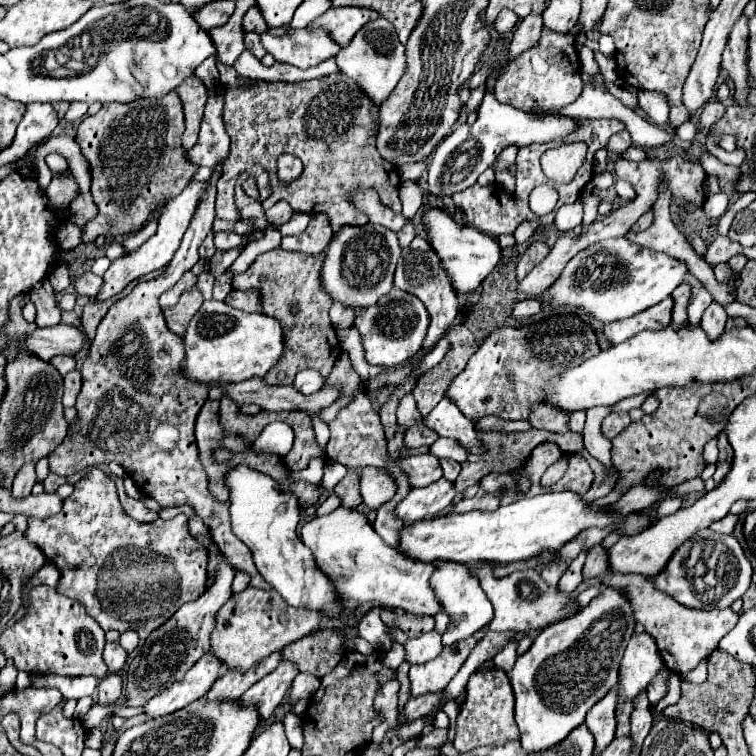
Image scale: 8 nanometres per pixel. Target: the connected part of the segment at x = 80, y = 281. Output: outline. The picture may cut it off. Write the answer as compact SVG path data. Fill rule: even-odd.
M83 272L81 276L77 276L73 280L73 286L75 286L77 294L79 296L87 296L87 298L95 298L99 288L101 288L101 284L103 284L101 276L95 276L93 272Z

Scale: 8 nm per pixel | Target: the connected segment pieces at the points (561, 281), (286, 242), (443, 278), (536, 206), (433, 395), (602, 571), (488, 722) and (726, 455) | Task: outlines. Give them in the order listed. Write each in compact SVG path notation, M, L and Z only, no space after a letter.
M627 238L603 240L581 250L569 260L561 276L541 296L541 308L561 310L563 306L575 306L585 314L597 318L599 322L611 324L655 306L657 302L665 300L665 296L671 296L671 292L683 282L689 282L693 286L692 303L687 313L691 328L695 328L700 324L705 308L713 302L713 298L703 288L703 284L689 274L685 264L669 258L667 254L629 242Z
M313 214L305 232L299 236L285 236L281 241L281 248L303 252L303 254L319 254L327 248L333 230L329 226L327 216Z
M417 236L411 242L411 246L401 252L401 258L397 262L397 270L393 276L393 286L415 294L429 312L431 324L429 324L429 330L427 330L427 336L425 336L425 342L421 348L421 358L423 358L427 352L431 352L437 346L437 342L445 336L445 332L451 328L451 324L457 316L457 294L451 288L451 282L447 280L447 274L443 272L443 268L439 268L439 258L435 256L433 248L427 244L425 238Z
M547 184L540 185L531 192L529 201L531 210L540 217L554 209L558 193L555 188Z
M465 324L453 326L445 338L451 346L447 356L437 366L427 370L427 374L417 382L417 388L413 392L417 408L423 416L431 412L431 408L435 408L435 404L447 392L451 380L465 369L469 358L479 348L479 342Z
M595 544L589 548L587 562L583 566L583 578L599 578L603 582L603 586L623 590L623 596L631 604L635 622L639 622L645 628L645 632L649 636L653 636L653 640L657 642L663 664L675 674L691 672L705 656L709 656L717 648L719 640L727 632L731 632L731 628L735 628L737 618L739 618L731 608L725 608L725 610L719 610L719 608L693 610L693 608L687 608L687 606L679 604L677 600L673 600L671 596L667 596L665 592L651 588L651 584L647 584L645 576L611 572L609 554L607 554L607 548L603 548L603 544Z
M499 668L489 670L477 670L471 674L467 686L465 686L465 702L459 708L459 716L455 720L455 738L453 746L457 752L469 752L477 746L491 746L491 744L503 744L507 740L519 738L519 730L513 720L513 692L509 678Z
M724 432L719 433L718 449L719 455L717 460L717 472L714 473L713 479L715 484L721 484L723 482L723 476L727 476L729 468L731 468L731 462L733 462L733 448L729 444L729 440Z

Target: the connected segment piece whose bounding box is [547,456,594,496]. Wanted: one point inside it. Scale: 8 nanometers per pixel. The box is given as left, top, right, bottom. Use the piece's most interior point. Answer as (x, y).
(579, 477)

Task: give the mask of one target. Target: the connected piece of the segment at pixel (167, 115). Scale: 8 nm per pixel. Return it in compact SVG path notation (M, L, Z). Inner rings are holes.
M169 92L163 98L143 98L133 100L129 104L105 104L95 116L87 116L83 122L83 132L79 132L79 146L81 154L87 158L89 164L93 164L93 176L95 176L95 204L99 208L97 216L85 226L83 232L113 232L115 238L121 238L125 234L137 232L141 228L141 222L149 218L149 214L157 208L159 200L175 198L183 192L189 178L195 174L197 166L187 162L185 150L181 146L181 134L183 134L183 108L181 100L175 92Z

